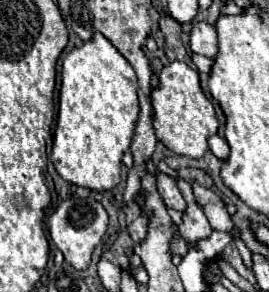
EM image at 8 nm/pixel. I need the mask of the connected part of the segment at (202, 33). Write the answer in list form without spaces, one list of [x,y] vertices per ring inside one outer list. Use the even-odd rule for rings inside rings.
[[[194,22],[190,32],[190,48],[194,54],[214,58],[218,52],[218,36],[214,26],[210,26],[208,22]]]

